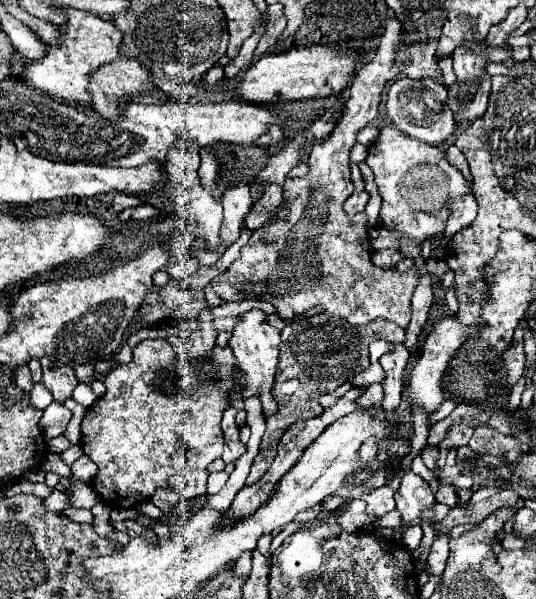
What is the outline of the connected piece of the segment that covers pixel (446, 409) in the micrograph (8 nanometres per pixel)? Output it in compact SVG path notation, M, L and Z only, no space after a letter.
M446 400L438 409L438 411L430 418L430 423L433 425L441 419L449 416L457 406L455 401Z

